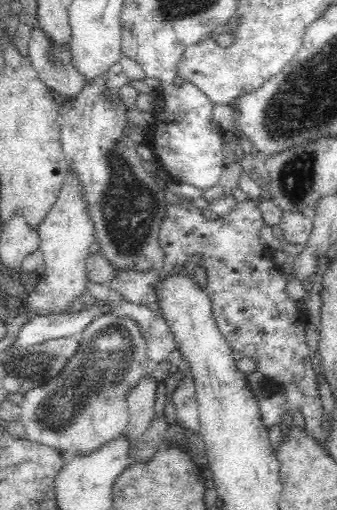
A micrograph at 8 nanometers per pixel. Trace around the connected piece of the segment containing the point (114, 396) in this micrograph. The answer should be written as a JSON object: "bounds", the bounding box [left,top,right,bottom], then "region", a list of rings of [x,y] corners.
{"bounds":[19,313,150,460],"region":[[[104,313],[96,316],[80,334],[78,348],[62,370],[52,380],[28,390],[23,396],[19,418],[24,424],[28,440],[53,448],[66,460],[102,449],[110,441],[125,434],[130,422],[127,395],[147,376],[147,364],[150,361],[140,327],[131,318]]]}

